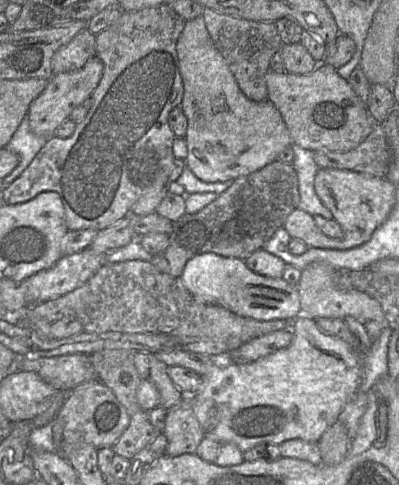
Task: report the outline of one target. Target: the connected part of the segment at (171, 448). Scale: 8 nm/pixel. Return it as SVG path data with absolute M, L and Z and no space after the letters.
M192 394L184 395L177 406L167 410L162 431L167 440L164 454L169 456L193 454L204 437L192 408L191 397Z

